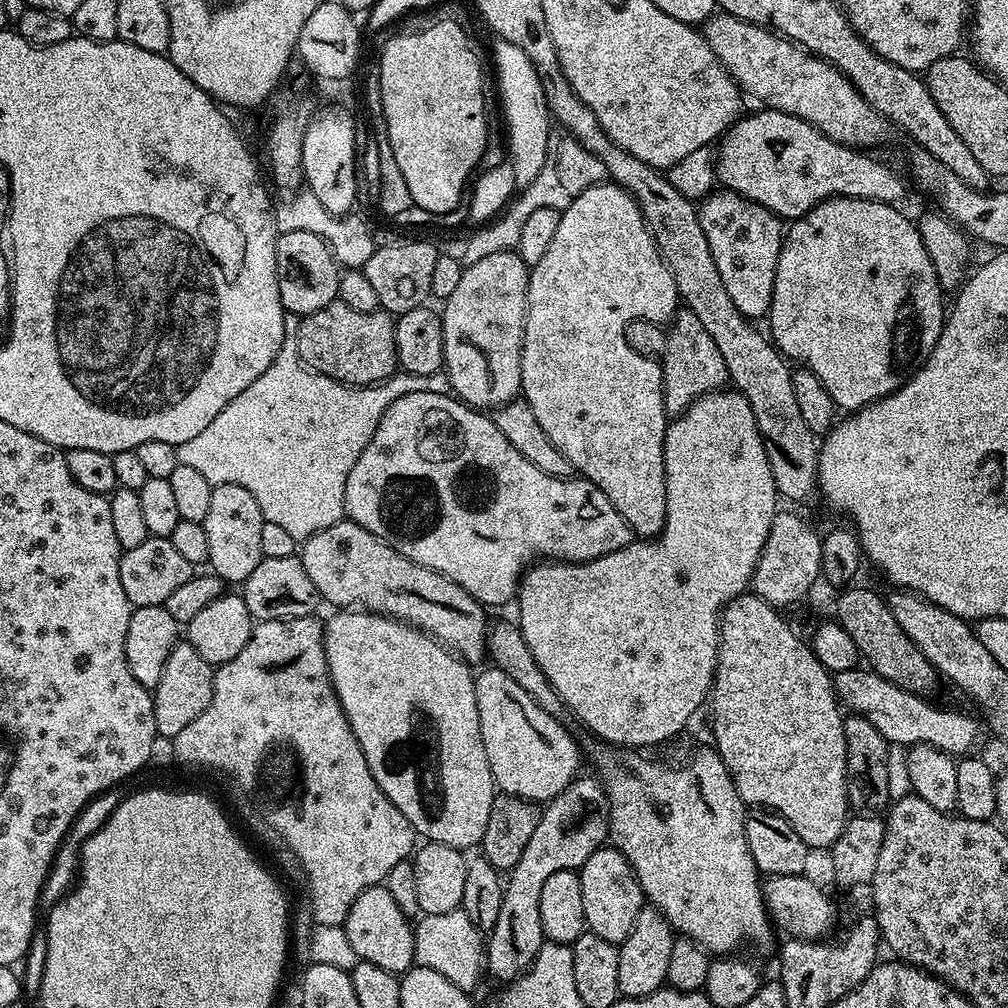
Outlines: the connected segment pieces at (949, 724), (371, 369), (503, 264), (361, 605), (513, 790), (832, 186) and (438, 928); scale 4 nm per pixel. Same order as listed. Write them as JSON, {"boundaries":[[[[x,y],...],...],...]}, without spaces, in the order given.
{"boundaries":[[[[857,666],[850,670],[842,670],[832,676],[832,685],[836,691],[836,699],[849,713],[862,717],[882,738],[888,740],[889,745],[901,744],[913,746],[928,744],[947,753],[953,758],[964,758],[976,744],[976,724],[968,716],[960,712],[947,712],[944,708],[935,708],[927,704],[923,695],[907,692],[902,686],[894,686],[877,672],[864,666]]],[[[334,302],[303,317],[294,333],[300,360],[312,371],[337,380],[339,384],[367,386],[380,384],[396,375],[395,319],[383,310],[363,312]]],[[[504,251],[489,254],[484,258],[474,262],[473,265],[465,267],[462,278],[458,282],[454,294],[450,294],[447,300],[443,301],[442,315],[442,346],[444,347],[444,366],[443,371],[448,373],[448,381],[452,387],[457,400],[464,401],[470,408],[477,410],[495,410],[503,408],[505,404],[509,404],[511,400],[517,399],[521,395],[520,383],[522,382],[522,346],[524,345],[524,319],[528,313],[528,274],[529,265],[522,262],[522,258],[516,251]]],[[[345,518],[334,526],[326,526],[326,530],[303,541],[298,555],[325,605],[333,604],[331,607],[336,610],[373,612],[375,616],[391,616],[403,624],[412,624],[439,640],[445,648],[455,652],[469,665],[476,666],[480,659],[485,659],[490,627],[490,619],[484,613],[487,612],[485,605],[466,594],[466,590],[462,590],[462,586],[455,584],[448,576],[398,554],[398,550],[394,550],[389,544],[382,542],[382,538],[370,534],[370,530],[358,526],[354,521]]],[[[488,666],[488,669],[481,676],[479,673],[475,677],[475,682],[474,698],[478,698],[478,726],[482,730],[482,746],[486,746],[486,762],[490,762],[490,770],[496,780],[497,789],[505,796],[517,796],[533,802],[547,802],[562,794],[581,771],[579,770],[580,748],[576,745],[575,738],[559,724],[561,721],[557,717],[550,715],[546,710],[542,710],[542,706],[538,706],[538,702],[534,702],[534,698],[530,698],[530,694],[526,694],[526,690],[522,690],[522,686],[518,686],[518,682],[514,682],[514,678],[510,678],[510,674],[502,674],[502,670],[498,670],[495,666]]],[[[765,107],[764,112],[753,116],[741,115],[719,141],[716,152],[716,178],[727,191],[753,200],[763,208],[769,208],[776,216],[791,222],[804,216],[814,206],[831,196],[849,196],[863,200],[877,200],[883,204],[896,204],[904,196],[904,180],[892,168],[887,168],[872,154],[848,148],[845,144],[826,138],[814,125],[796,116]]],[[[461,907],[450,910],[450,914],[430,914],[429,916],[421,915],[419,919],[415,921],[414,931],[416,933],[416,949],[414,950],[414,961],[421,968],[429,968],[430,970],[438,970],[438,974],[442,974],[442,978],[447,978],[448,981],[454,982],[454,986],[458,986],[458,990],[472,994],[475,993],[475,988],[480,984],[480,972],[482,976],[482,969],[485,967],[485,949],[486,949],[486,940],[482,935],[480,929],[476,928],[474,922],[467,917],[467,914],[463,911]]]]}

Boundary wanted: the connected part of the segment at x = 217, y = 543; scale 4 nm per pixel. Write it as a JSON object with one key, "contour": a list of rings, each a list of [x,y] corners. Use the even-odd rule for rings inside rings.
{"contour":[[[218,484],[213,487],[210,507],[203,525],[210,546],[208,564],[211,571],[221,580],[229,585],[239,585],[246,578],[250,578],[254,566],[258,566],[258,562],[264,559],[262,554],[264,521],[262,510],[258,510],[258,502],[254,502],[254,494],[250,494],[250,490],[242,490],[242,486],[233,484]]]}

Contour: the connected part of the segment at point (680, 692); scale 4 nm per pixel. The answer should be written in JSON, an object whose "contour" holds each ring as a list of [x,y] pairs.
{"contour":[[[717,390],[717,391],[715,391],[715,392],[708,392],[708,393],[706,393],[706,395],[705,395],[705,396],[700,396],[700,397],[698,397],[698,398],[697,398],[697,400],[696,400],[696,401],[694,401],[694,402],[693,402],[693,404],[691,404],[691,405],[690,405],[690,407],[688,407],[688,411],[687,411],[687,412],[685,412],[685,413],[684,413],[684,415],[682,415],[682,416],[677,416],[677,417],[675,417],[675,419],[673,419],[673,420],[672,420],[672,421],[671,421],[671,423],[669,423],[669,425],[668,425],[668,429],[667,429],[667,430],[666,430],[666,434],[665,434],[665,435],[664,435],[664,447],[665,447],[665,449],[666,449],[666,471],[667,471],[667,474],[668,474],[668,489],[667,489],[667,490],[666,490],[666,522],[665,522],[665,523],[664,523],[664,530],[663,530],[663,532],[661,532],[661,533],[660,533],[660,535],[659,535],[659,537],[658,537],[658,539],[657,539],[657,540],[656,540],[656,541],[655,541],[655,542],[653,542],[653,541],[652,541],[652,540],[651,540],[651,539],[648,539],[648,538],[640,538],[640,539],[637,539],[637,540],[636,540],[636,541],[635,541],[635,542],[633,542],[633,543],[631,543],[631,544],[628,544],[628,545],[627,545],[627,546],[626,546],[626,547],[625,547],[625,548],[623,548],[623,549],[622,549],[622,550],[614,550],[614,551],[613,551],[613,552],[611,552],[611,553],[610,553],[610,554],[606,554],[606,555],[605,555],[605,556],[599,556],[599,557],[598,557],[598,558],[594,558],[594,559],[593,559],[593,560],[588,560],[588,561],[587,561],[587,562],[586,562],[586,563],[584,563],[584,564],[569,564],[569,563],[567,563],[567,562],[536,562],[536,563],[533,563],[533,564],[532,564],[532,565],[531,565],[531,567],[529,567],[529,568],[528,568],[528,569],[527,569],[527,571],[525,571],[525,573],[524,573],[524,575],[523,575],[523,577],[522,577],[522,579],[521,579],[521,581],[520,581],[520,586],[519,586],[519,589],[518,589],[518,601],[519,601],[519,600],[520,600],[520,620],[519,620],[519,619],[518,619],[518,627],[519,627],[519,629],[520,629],[520,633],[521,633],[521,634],[522,634],[522,638],[523,638],[523,639],[524,639],[524,641],[525,641],[525,642],[526,642],[526,646],[530,646],[530,654],[534,654],[534,662],[538,662],[538,666],[539,666],[539,667],[540,667],[540,669],[541,669],[541,670],[542,670],[542,674],[546,674],[546,678],[547,678],[547,679],[548,679],[548,681],[549,681],[549,682],[550,682],[550,686],[554,686],[554,690],[555,690],[555,691],[556,691],[556,693],[557,693],[557,694],[558,694],[558,698],[559,698],[559,699],[560,699],[560,700],[561,700],[561,701],[562,701],[562,702],[563,702],[563,704],[564,704],[564,706],[565,706],[565,709],[567,709],[567,711],[568,711],[568,712],[569,712],[569,713],[570,713],[570,712],[571,712],[571,711],[572,711],[572,712],[573,712],[573,714],[574,714],[574,715],[576,715],[576,716],[577,716],[577,718],[578,718],[578,719],[580,719],[580,720],[581,720],[581,722],[582,722],[582,723],[584,723],[584,724],[585,724],[585,726],[586,726],[586,727],[588,727],[588,728],[589,728],[589,730],[590,730],[590,731],[592,731],[592,732],[593,732],[593,734],[594,734],[594,735],[596,735],[596,736],[597,736],[597,737],[596,737],[596,738],[595,738],[595,739],[596,739],[596,740],[597,740],[597,741],[600,741],[600,742],[603,742],[603,743],[605,743],[605,744],[615,744],[615,745],[616,745],[616,747],[618,747],[618,748],[627,748],[627,749],[629,749],[629,750],[648,750],[648,749],[644,749],[644,748],[648,748],[648,747],[650,747],[650,746],[651,746],[651,744],[660,744],[660,743],[662,743],[662,742],[663,742],[663,740],[668,740],[668,739],[670,739],[670,738],[671,738],[671,736],[676,736],[676,735],[678,735],[678,734],[679,734],[679,732],[680,732],[680,731],[682,731],[682,730],[683,730],[683,728],[684,728],[684,727],[686,727],[686,726],[687,726],[687,724],[688,724],[688,723],[690,723],[690,722],[691,722],[691,720],[692,720],[692,715],[694,715],[694,714],[695,714],[695,712],[696,712],[696,711],[698,711],[698,710],[699,710],[699,708],[700,708],[700,707],[702,707],[702,706],[703,706],[703,704],[704,704],[704,707],[705,707],[705,704],[706,704],[706,701],[707,701],[707,700],[708,700],[708,699],[709,699],[709,696],[710,696],[710,693],[711,693],[711,690],[712,690],[712,677],[713,677],[713,676],[715,676],[715,675],[716,675],[716,655],[717,655],[717,654],[718,654],[718,642],[719,642],[719,641],[720,641],[720,613],[721,613],[721,612],[723,612],[723,611],[724,611],[724,608],[725,608],[725,607],[726,607],[726,605],[728,605],[728,603],[730,603],[730,601],[732,601],[732,600],[733,600],[733,599],[734,599],[734,598],[738,598],[738,597],[739,597],[739,596],[742,596],[742,595],[745,595],[745,593],[747,593],[747,592],[748,592],[748,591],[749,591],[749,588],[750,588],[750,585],[751,585],[751,582],[752,582],[752,575],[753,575],[753,574],[754,574],[754,572],[755,572],[755,564],[756,564],[756,563],[757,563],[757,562],[758,562],[758,560],[759,560],[759,555],[760,555],[760,554],[762,554],[762,550],[763,550],[763,546],[764,546],[764,544],[766,544],[766,540],[767,540],[767,535],[768,535],[768,534],[770,534],[770,528],[771,528],[771,523],[772,523],[772,522],[774,522],[774,518],[775,518],[775,516],[776,516],[776,514],[777,514],[777,511],[778,511],[778,505],[776,505],[776,500],[777,500],[777,501],[778,501],[778,493],[777,493],[777,491],[776,491],[776,483],[775,483],[775,482],[774,482],[774,474],[773,474],[773,473],[772,473],[772,471],[771,471],[771,470],[770,470],[770,462],[769,462],[769,461],[768,461],[768,459],[767,459],[767,458],[766,458],[766,450],[765,450],[765,449],[764,449],[764,439],[763,439],[763,438],[762,438],[762,434],[761,434],[761,433],[760,433],[760,431],[759,431],[759,430],[758,430],[758,422],[754,422],[754,410],[750,410],[750,402],[746,402],[746,398],[745,398],[745,397],[744,397],[744,395],[742,395],[742,394],[741,394],[741,392],[738,392],[738,391],[735,391],[735,390]]]}

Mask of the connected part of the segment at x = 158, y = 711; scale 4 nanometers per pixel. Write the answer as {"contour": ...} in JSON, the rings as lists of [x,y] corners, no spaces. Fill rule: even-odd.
{"contour":[[[178,642],[172,647],[170,658],[166,658],[166,670],[162,670],[162,678],[158,678],[158,686],[152,692],[157,737],[171,738],[182,734],[182,730],[186,730],[186,726],[210,706],[213,675],[213,665],[208,664],[194,646]]]}

